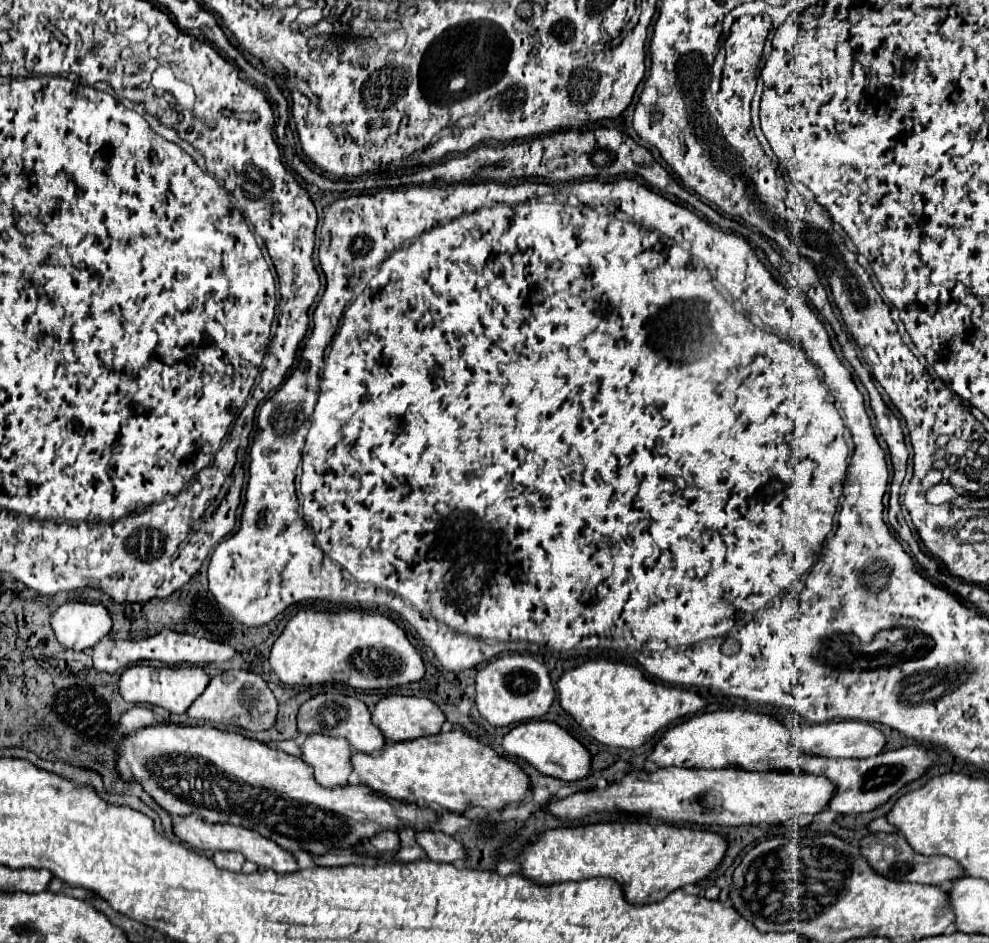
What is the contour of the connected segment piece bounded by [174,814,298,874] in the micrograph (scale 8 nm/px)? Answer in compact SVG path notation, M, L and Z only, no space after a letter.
M190 814L186 816L180 824L174 824L174 832L176 836L190 844L194 850L202 850L202 852L216 852L216 850L232 850L232 852L240 852L244 854L246 860L258 864L260 868L270 868L278 874L292 874L298 870L298 862L296 858L282 850L282 846L274 844L274 840L268 840L264 836L260 836L258 832L254 830L246 830L242 826L234 826L234 824L206 824L200 816L196 814Z

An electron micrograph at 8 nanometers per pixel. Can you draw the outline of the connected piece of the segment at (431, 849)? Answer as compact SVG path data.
M416 832L416 842L426 850L428 858L434 862L456 862L466 858L462 844L442 832Z

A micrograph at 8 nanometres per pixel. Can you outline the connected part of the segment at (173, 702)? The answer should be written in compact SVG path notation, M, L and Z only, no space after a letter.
M130 666L122 672L118 688L126 702L146 702L170 710L172 714L184 714L188 706L204 692L210 676L200 666Z

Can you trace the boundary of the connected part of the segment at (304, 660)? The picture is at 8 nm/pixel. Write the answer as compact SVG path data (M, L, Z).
M298 612L278 636L270 652L270 666L288 686L342 682L352 688L392 688L424 676L424 664L404 630L380 614L362 612Z

